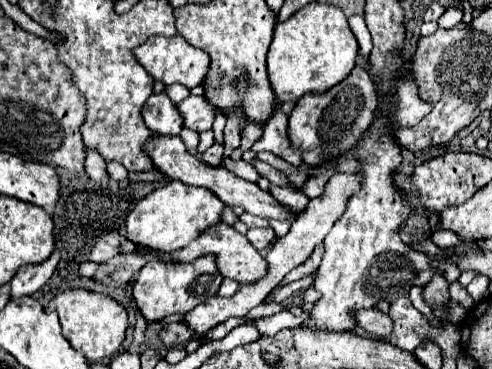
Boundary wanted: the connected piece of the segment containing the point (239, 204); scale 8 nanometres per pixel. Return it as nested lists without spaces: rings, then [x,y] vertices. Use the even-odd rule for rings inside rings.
[[[155,136],[151,140],[147,140],[143,144],[143,152],[149,156],[151,164],[155,168],[159,168],[161,174],[169,176],[171,180],[179,180],[187,186],[203,186],[211,192],[215,192],[215,196],[219,196],[221,202],[233,206],[233,208],[243,208],[245,212],[253,214],[253,216],[261,216],[261,218],[273,218],[273,220],[297,220],[295,214],[291,214],[287,208],[283,208],[277,200],[271,198],[269,192],[263,192],[257,184],[253,182],[247,182],[239,176],[235,176],[233,172],[229,172],[225,166],[207,166],[203,164],[197,156],[189,154],[185,144],[181,142],[179,136]]]

